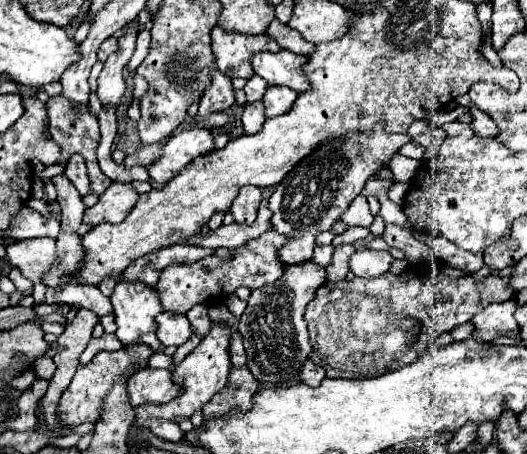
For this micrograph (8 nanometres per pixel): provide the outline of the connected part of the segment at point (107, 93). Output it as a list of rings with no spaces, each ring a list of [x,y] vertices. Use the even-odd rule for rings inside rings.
[[[138,18],[130,20],[126,24],[126,32],[122,34],[122,38],[118,38],[118,50],[114,54],[110,54],[110,58],[104,64],[104,70],[98,78],[98,98],[102,104],[110,104],[110,106],[118,106],[126,84],[122,78],[124,66],[130,62],[134,46],[136,46],[136,36],[140,30],[140,22]]]

